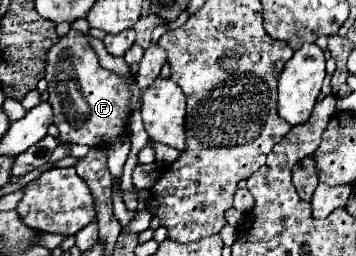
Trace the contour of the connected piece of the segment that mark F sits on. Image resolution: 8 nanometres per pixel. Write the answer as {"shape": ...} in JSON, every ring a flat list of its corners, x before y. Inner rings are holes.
{"shape":[[71,29,59,39,47,53,47,75,49,81,49,105,53,107,53,123,59,129,61,143,77,143,89,147,109,147,121,135,127,135,127,123,131,115,131,91,127,79,101,67,89,39]]}

